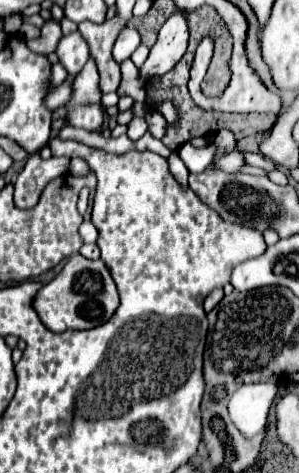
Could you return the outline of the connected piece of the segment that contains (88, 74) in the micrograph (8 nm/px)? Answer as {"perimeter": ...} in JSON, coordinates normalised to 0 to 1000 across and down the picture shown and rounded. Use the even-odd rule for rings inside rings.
{"perimeter":[[[308,118],[241,173],[241,207],[221,220],[221,258],[241,271],[281,271],[294,279],[328,275],[348,262],[341,195],[328,182],[328,148]]]}

